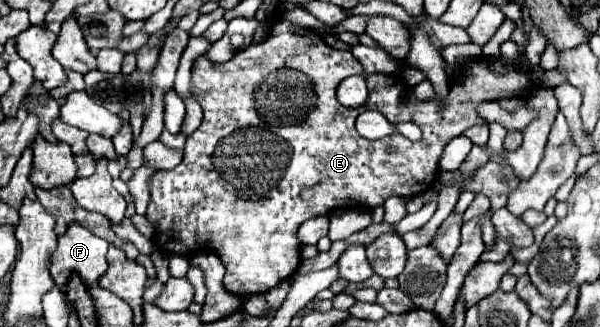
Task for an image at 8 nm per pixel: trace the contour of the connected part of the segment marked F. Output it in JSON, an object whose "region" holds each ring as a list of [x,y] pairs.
{"region":[[[73,222],[67,228],[67,234],[59,236],[57,240],[57,250],[51,256],[51,276],[55,280],[55,284],[61,288],[69,282],[71,274],[79,274],[81,280],[87,286],[93,286],[99,282],[99,278],[107,272],[109,264],[107,264],[107,250],[109,250],[109,242],[95,236],[93,232],[89,232],[85,226]]]}

